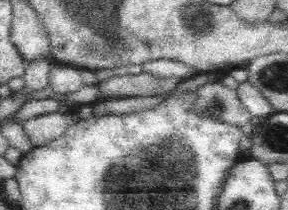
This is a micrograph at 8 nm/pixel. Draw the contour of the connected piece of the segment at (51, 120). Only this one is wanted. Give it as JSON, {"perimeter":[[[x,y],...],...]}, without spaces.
{"perimeter":[[[56,111],[35,116],[20,123],[32,146],[40,147],[59,138],[74,122],[71,114]]]}

